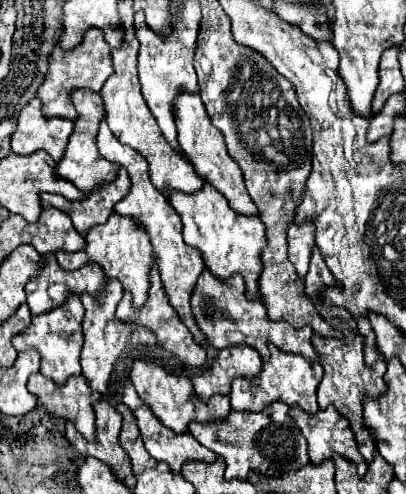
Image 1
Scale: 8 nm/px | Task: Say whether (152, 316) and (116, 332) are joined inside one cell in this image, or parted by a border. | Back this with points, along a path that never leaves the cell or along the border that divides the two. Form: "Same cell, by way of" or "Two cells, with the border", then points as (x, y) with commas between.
Two cells, with the border (123, 293), (122, 299), (119, 301), (115, 311), (118, 322), (130, 324), (130, 326), (146, 327), (146, 330), (150, 330), (154, 335), (156, 342)

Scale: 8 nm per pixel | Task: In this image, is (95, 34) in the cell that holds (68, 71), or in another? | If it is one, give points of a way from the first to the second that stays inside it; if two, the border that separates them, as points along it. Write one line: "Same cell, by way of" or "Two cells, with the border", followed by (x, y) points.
Same cell, by way of (79, 51)

